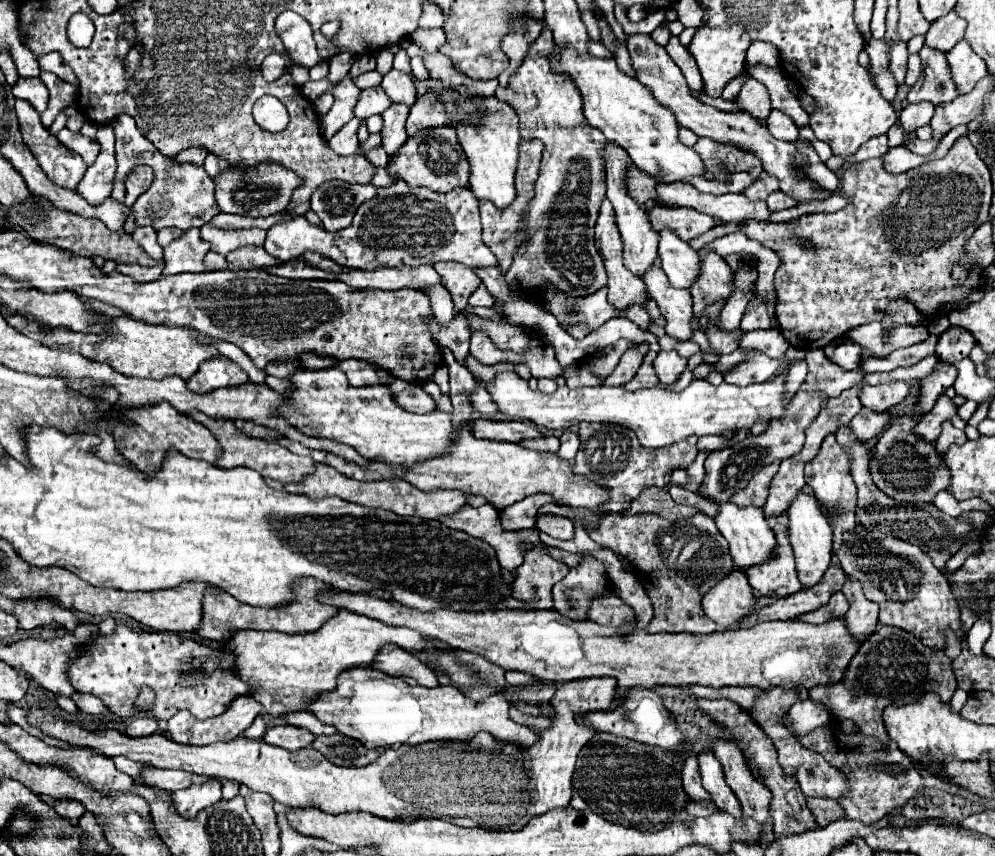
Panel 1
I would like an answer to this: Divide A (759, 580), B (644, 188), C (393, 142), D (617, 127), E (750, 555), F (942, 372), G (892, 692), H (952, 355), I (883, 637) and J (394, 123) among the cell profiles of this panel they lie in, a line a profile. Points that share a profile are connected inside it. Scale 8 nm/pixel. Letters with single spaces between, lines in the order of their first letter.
A
B
C J
D
E
F
G I
H

